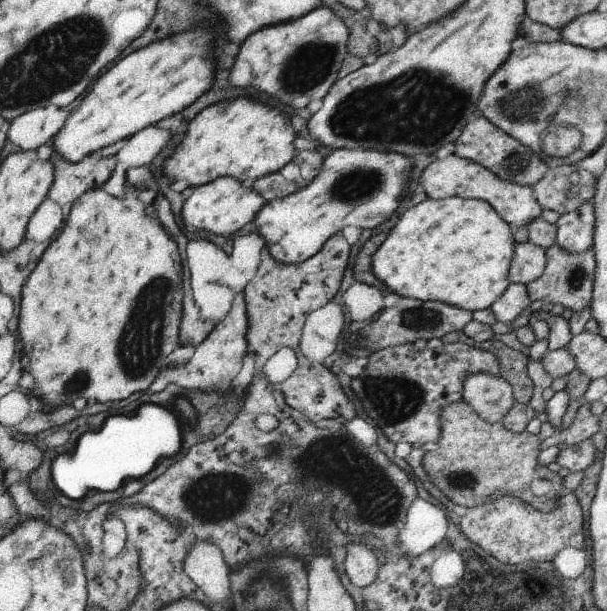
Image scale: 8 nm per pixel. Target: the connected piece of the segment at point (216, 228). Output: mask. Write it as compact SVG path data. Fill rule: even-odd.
M222 177L194 191L194 195L184 203L182 215L184 215L184 223L188 227L194 227L196 233L208 231L216 235L230 236L240 231L244 225L256 221L258 213L267 203L268 201L252 185L244 185L234 177Z

